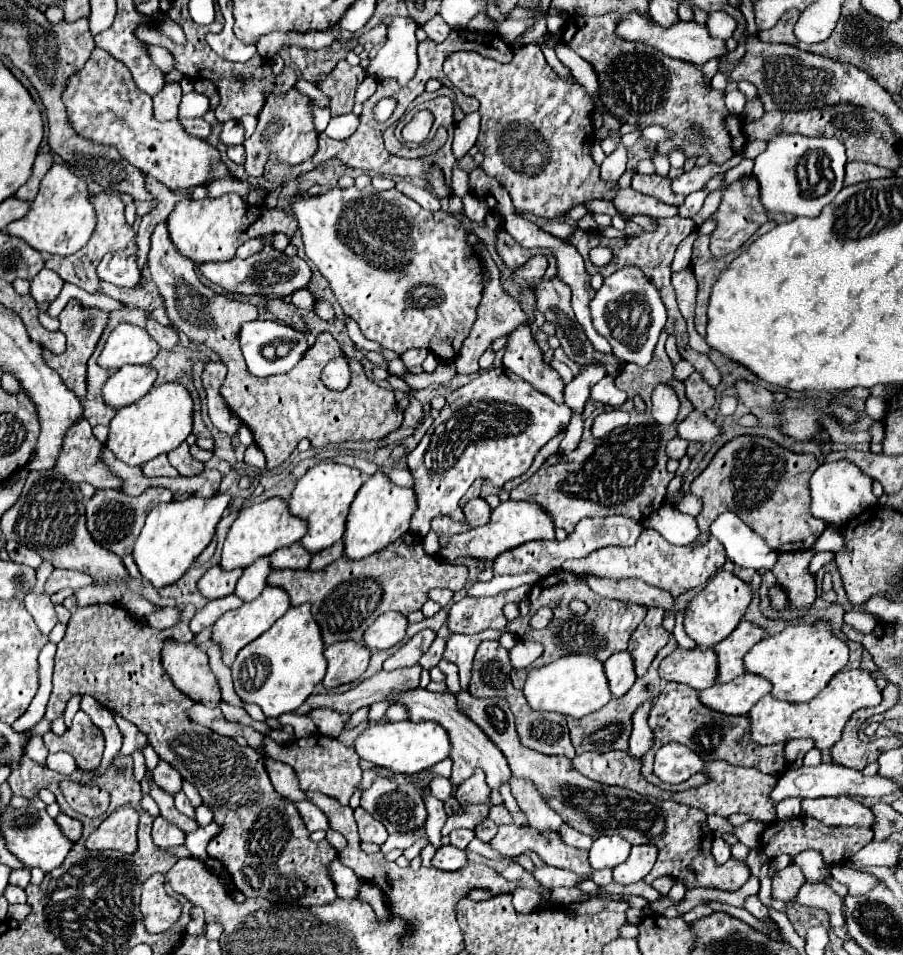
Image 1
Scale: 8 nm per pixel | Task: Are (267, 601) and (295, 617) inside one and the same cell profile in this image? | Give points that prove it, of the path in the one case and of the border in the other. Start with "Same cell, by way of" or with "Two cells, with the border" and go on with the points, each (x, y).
Two cells, with the border (231, 668), (231, 665), (233, 665), (238, 657), (239, 651), (246, 648), (248, 644), (251, 644), (251, 641), (266, 633), (285, 615), (290, 607)

